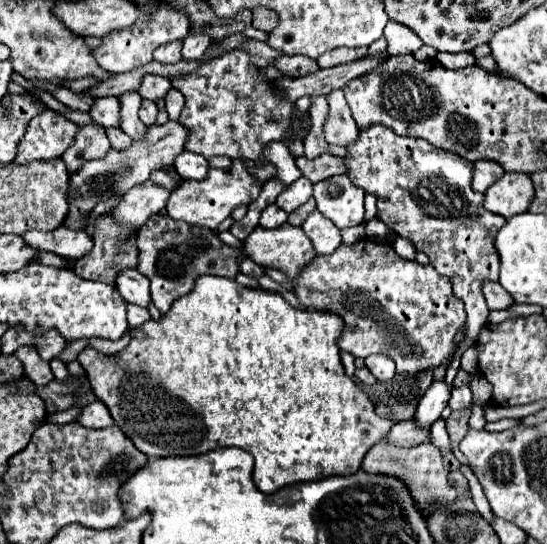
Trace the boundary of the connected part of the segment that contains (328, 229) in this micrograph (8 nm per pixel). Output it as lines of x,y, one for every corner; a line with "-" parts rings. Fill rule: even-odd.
312,211
302,229
310,237
318,255
332,255
334,249
342,243
340,229
334,227
334,223
330,223
330,219
326,219
320,211

